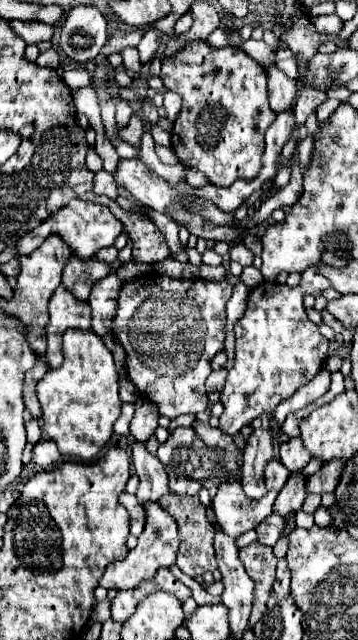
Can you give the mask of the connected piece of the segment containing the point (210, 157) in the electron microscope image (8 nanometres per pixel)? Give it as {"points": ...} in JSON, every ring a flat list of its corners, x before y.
{"points":[[198,40,180,48,174,56,164,58,160,78,168,90,182,96,182,110,172,128,172,148,180,162,186,168,200,170,214,186,230,186,238,178,256,178,262,168,264,132,272,122,272,116,276,116,268,104,266,70,242,48,212,48]]}

